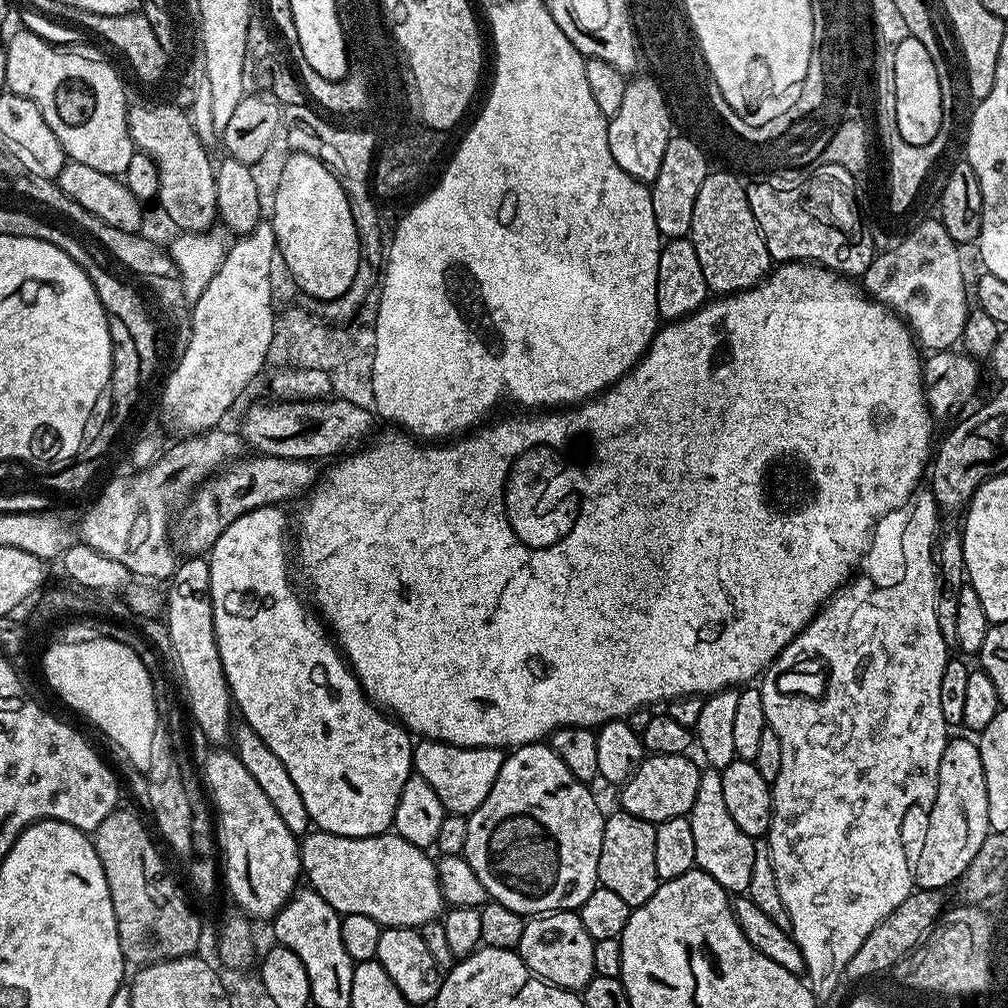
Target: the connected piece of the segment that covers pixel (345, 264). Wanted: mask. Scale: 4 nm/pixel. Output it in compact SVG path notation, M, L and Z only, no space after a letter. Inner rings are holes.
M299 150L285 158L271 223L278 255L285 260L301 293L327 302L347 294L358 272L358 230L338 178L319 158Z

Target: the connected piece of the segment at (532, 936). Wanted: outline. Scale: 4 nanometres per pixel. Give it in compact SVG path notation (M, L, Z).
M572 910L549 912L531 917L522 930L520 957L533 974L548 984L569 990L583 990L594 975L594 941L586 934L579 915Z

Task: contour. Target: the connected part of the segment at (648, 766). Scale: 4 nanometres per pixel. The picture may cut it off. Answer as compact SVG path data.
M645 755L636 773L619 789L619 807L638 818L649 820L654 825L670 818L687 816L694 806L694 798L698 795L698 782L702 771L699 763L696 765L688 759L687 755Z

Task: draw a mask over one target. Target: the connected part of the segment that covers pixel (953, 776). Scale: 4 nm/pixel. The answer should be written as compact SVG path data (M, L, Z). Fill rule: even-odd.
M949 739L946 750L942 754L942 762L938 766L938 786L935 796L931 797L932 813L928 816L928 829L924 832L924 845L920 853L914 856L914 880L920 888L944 890L947 884L955 885L978 850L983 840L989 835L988 803L986 802L986 774L982 770L980 746L975 739Z

